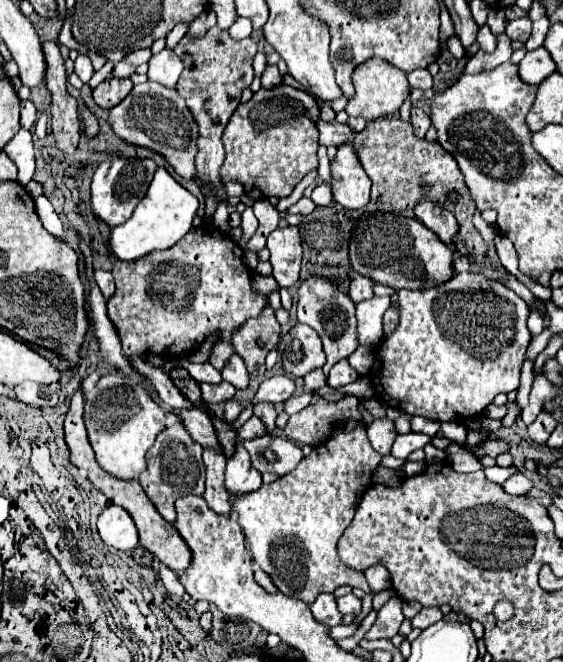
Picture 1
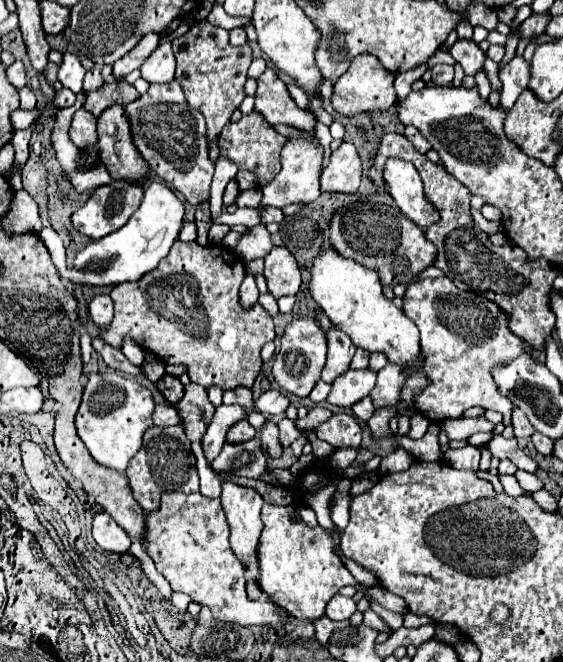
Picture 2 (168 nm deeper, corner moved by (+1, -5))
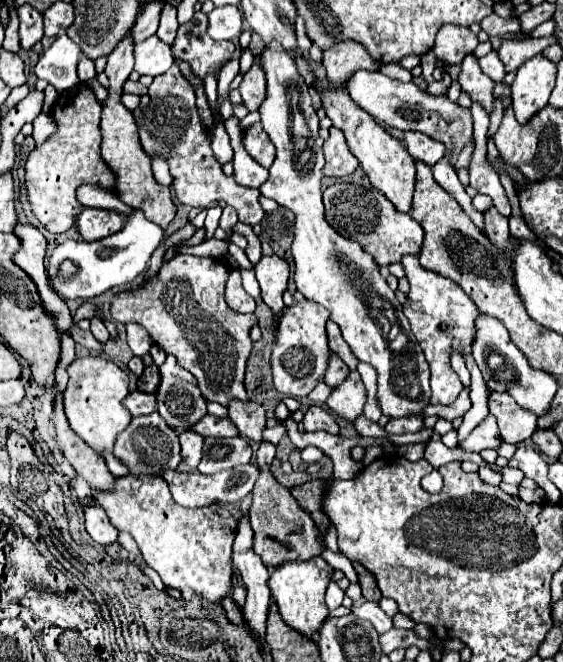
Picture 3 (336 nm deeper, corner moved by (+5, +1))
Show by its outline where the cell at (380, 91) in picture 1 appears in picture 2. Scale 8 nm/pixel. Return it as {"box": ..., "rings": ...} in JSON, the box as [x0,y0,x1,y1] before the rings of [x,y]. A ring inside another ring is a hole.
{"box":[332,54,396,116],"rings":[[[358,54],[350,68],[334,82],[332,92],[332,106],[336,112],[344,116],[364,114],[372,110],[388,110],[396,102],[396,90],[394,90],[394,74],[390,74],[380,60],[376,60],[372,54]]]}

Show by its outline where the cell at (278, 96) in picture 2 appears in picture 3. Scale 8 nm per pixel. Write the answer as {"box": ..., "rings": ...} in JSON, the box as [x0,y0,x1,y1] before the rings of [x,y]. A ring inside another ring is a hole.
{"box":[240,58,266,112],"rings":[[[254,58],[252,68],[246,72],[242,84],[240,84],[240,94],[244,106],[252,112],[260,108],[260,102],[264,102],[264,90],[266,90],[266,78],[264,70],[260,66],[260,58]]]}

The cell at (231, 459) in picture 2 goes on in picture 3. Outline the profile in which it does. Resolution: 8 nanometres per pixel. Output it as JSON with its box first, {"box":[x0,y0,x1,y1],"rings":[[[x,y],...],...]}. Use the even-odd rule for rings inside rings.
{"box":[198,436,252,474],"rings":[[[242,436],[236,438],[206,438],[202,462],[198,470],[202,474],[216,474],[222,470],[236,468],[240,464],[248,464],[252,458],[250,442]]]}

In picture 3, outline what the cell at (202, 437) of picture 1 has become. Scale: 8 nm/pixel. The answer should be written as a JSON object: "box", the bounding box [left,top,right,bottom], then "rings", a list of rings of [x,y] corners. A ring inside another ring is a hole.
{"box":[124,390,156,416],"rings":[[[136,390],[136,392],[128,394],[128,398],[124,400],[124,406],[130,410],[132,416],[152,414],[152,412],[156,412],[156,396]]]}

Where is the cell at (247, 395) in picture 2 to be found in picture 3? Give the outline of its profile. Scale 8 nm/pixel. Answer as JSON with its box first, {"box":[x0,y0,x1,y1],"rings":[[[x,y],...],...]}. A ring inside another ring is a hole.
{"box":[228,400,266,442],"rings":[[[252,400],[248,402],[232,402],[228,406],[228,418],[238,426],[240,436],[250,438],[254,442],[262,442],[262,430],[266,426],[264,408]]]}

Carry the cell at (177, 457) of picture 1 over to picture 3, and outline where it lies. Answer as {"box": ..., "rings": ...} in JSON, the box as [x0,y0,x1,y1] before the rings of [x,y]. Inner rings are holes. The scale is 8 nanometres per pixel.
{"box":[114,412,182,476],"rings":[[[158,412],[132,418],[128,430],[124,430],[120,434],[120,438],[116,440],[114,456],[130,470],[130,474],[136,474],[136,476],[140,476],[140,474],[160,476],[166,468],[176,470],[182,462],[178,434],[164,422],[164,418],[160,418]]]}

